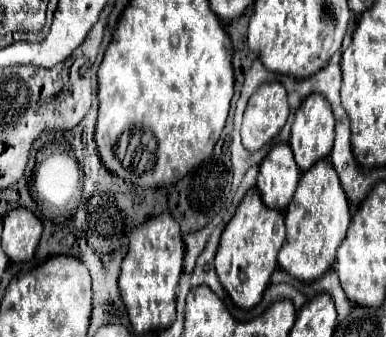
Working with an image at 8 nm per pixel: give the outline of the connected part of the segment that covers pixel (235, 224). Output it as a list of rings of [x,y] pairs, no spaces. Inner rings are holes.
[[[258,190],[246,192],[240,206],[236,208],[236,214],[222,232],[214,260],[218,278],[236,306],[252,308],[262,300],[262,294],[270,284],[270,276],[276,270],[276,254],[284,242],[286,242],[284,214],[280,210],[268,208],[262,202]]]

